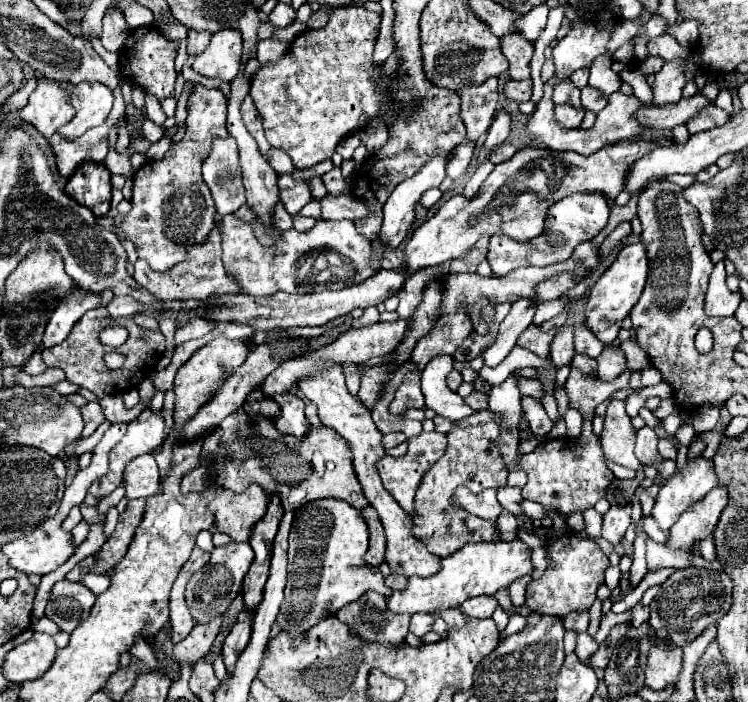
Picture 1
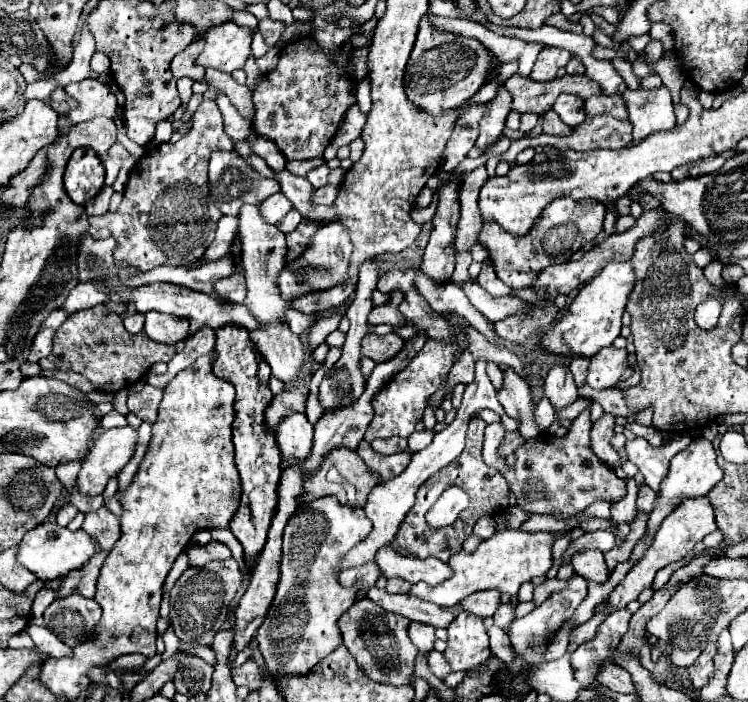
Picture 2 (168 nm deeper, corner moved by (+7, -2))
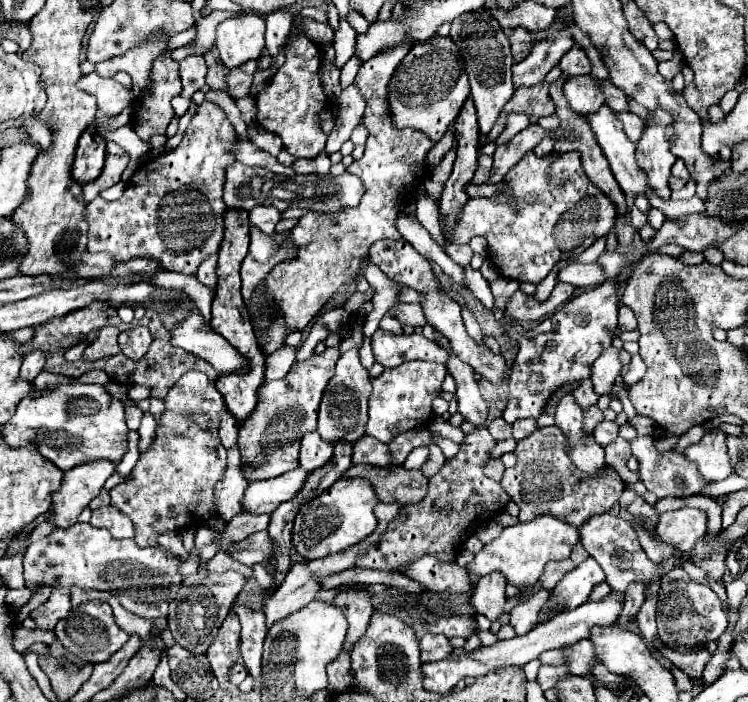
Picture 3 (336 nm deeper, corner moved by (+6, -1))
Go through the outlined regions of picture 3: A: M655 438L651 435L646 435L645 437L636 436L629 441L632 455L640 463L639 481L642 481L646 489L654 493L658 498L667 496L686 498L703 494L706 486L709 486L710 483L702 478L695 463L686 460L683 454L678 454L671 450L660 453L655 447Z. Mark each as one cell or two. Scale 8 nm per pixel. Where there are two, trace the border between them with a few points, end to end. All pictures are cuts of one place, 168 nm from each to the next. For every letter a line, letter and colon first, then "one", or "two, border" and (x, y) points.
A: one

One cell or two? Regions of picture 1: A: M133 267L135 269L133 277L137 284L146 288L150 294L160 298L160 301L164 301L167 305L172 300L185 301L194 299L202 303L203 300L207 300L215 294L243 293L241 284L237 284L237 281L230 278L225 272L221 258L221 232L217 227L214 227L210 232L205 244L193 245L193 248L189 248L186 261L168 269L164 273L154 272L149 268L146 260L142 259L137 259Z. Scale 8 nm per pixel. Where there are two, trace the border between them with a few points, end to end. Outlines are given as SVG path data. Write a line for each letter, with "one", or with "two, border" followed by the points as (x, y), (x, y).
A: one

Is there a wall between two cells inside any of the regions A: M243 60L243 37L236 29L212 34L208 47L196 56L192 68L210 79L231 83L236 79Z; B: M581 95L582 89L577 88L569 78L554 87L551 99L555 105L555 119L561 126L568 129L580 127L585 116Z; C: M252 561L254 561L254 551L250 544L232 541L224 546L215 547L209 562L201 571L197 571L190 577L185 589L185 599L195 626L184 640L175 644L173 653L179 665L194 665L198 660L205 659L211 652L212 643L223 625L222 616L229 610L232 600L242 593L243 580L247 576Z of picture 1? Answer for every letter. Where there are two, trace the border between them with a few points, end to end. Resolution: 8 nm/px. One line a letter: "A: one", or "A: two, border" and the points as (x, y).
A: one
B: two, border (555, 106), (558, 103), (569, 103), (579, 109), (583, 109)
C: two, border (221, 617), (218, 616), (206, 623), (197, 623), (195, 625)

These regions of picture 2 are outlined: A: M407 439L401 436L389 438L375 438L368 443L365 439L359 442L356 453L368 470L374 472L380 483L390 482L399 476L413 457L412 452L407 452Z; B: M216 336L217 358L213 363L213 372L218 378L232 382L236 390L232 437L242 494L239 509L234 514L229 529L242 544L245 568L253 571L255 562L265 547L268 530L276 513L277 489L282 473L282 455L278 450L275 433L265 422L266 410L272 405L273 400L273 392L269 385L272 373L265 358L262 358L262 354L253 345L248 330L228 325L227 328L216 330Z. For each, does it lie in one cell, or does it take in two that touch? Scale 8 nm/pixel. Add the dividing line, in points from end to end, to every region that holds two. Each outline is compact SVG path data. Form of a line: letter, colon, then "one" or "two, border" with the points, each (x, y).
A: two, border (370, 443), (370, 446), (378, 453), (389, 454), (405, 451)
B: one

